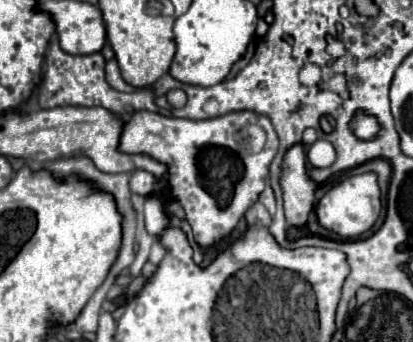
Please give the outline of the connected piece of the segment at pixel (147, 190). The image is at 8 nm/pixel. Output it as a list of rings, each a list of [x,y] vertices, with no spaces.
[[[139,170],[139,172],[133,172],[133,176],[131,176],[131,182],[129,182],[129,186],[131,186],[131,192],[135,192],[135,194],[141,194],[141,196],[149,196],[149,194],[153,192],[155,184],[157,184],[157,178],[155,178],[151,172],[143,172],[143,170]]]

